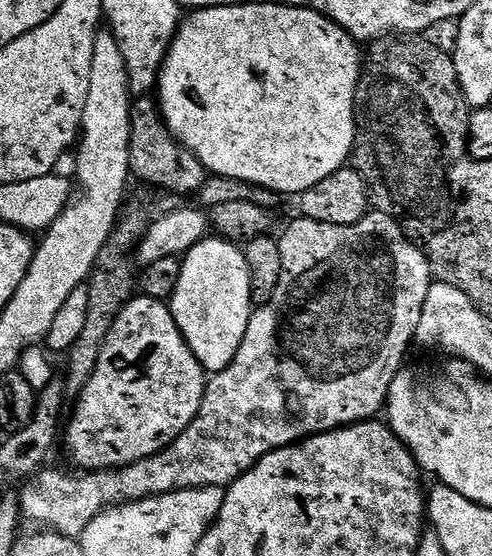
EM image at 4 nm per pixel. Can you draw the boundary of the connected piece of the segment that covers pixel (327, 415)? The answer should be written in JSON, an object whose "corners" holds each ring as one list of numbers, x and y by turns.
{"corners":[[374,211,367,213,356,225,341,227,340,225,328,225,320,221,312,221,305,217,298,217,295,223,286,227,286,232,278,239,280,245,280,285,276,285,276,293,272,293,272,301,268,301,263,307,257,308,251,314,248,321,248,333,244,333,244,341,240,341,240,349,236,357,232,357,230,364,220,372,217,372,207,382,204,401,196,413,196,417,160,453,156,453,147,459,141,459,139,463,133,463,127,467,116,467,112,471,82,471,75,473,70,471,46,471,39,470,21,484,20,490,20,515,23,520,30,523,38,523,39,528,49,529,68,536,69,539,78,539,92,525,92,521,101,511,111,507,117,507,127,501,144,499,152,495,163,495,169,491,183,491,184,489,200,489,201,487,224,487,235,483,240,476,248,473,268,453,272,453,281,447,291,447,293,443,300,443,312,435,323,435,325,431,335,431,338,427,348,427,351,423,364,423,375,418,374,415,383,410,386,398,390,392,390,386,398,372,403,370,402,358,406,355,410,343,415,340,414,333,420,323,420,313,424,309,424,301,428,297,428,289,432,282,432,268,430,260,426,258,426,252,410,238,402,229,402,224,397,219,388,217,384,213]]}

